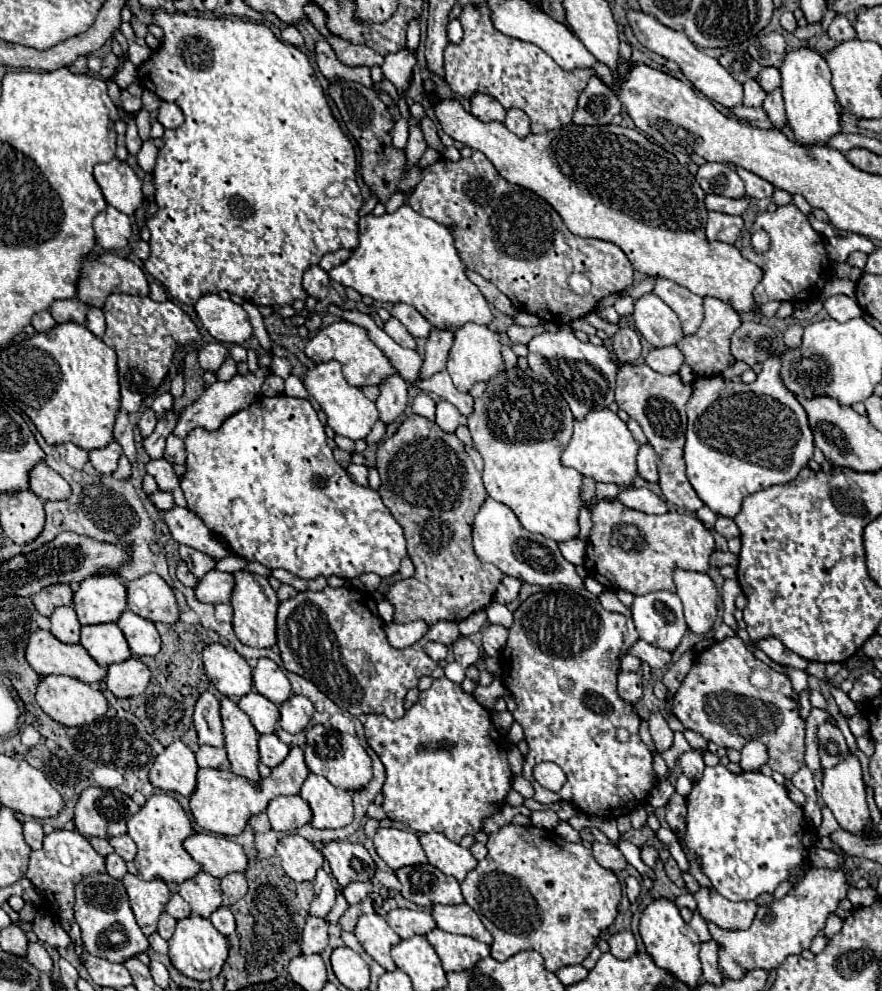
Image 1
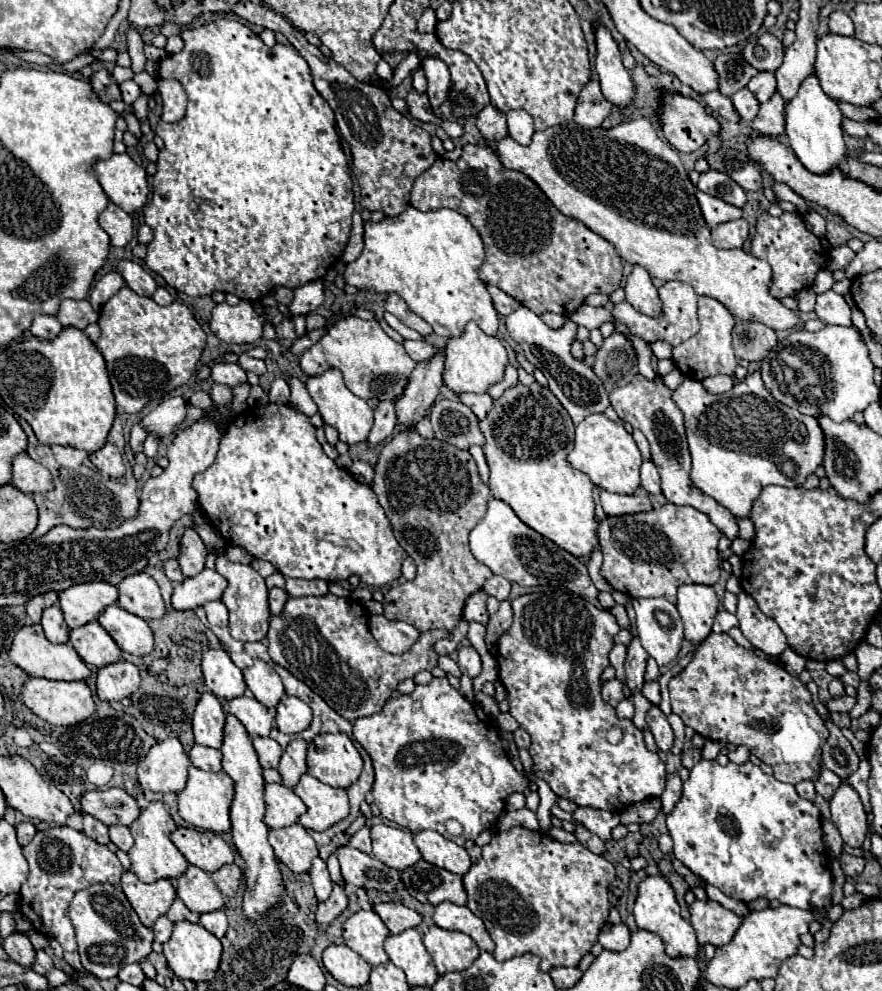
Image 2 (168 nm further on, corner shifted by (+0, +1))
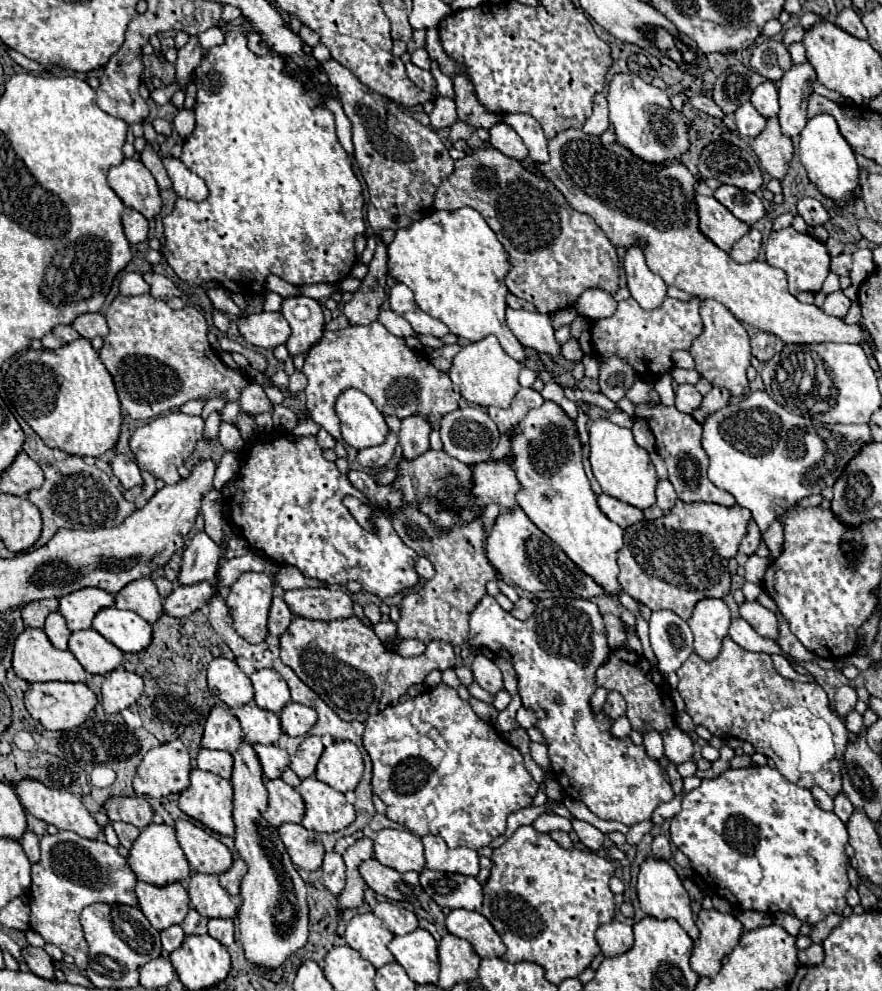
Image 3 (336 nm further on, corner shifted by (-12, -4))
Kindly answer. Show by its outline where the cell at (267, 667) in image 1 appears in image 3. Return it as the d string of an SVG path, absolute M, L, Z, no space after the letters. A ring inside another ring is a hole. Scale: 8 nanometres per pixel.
M260 669L250 675L254 685L254 701L258 707L280 713L286 703L290 703L290 689L286 681L274 669Z

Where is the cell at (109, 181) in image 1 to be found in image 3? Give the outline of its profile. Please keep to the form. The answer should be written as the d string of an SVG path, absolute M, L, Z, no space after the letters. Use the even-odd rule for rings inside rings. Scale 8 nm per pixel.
M124 159L120 165L110 167L108 185L130 209L136 209L146 219L160 213L162 197L152 173L138 159Z

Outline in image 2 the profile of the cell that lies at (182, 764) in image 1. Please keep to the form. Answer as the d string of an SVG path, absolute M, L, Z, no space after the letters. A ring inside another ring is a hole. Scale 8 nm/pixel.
M178 738L156 742L136 768L136 778L142 788L152 792L180 792L188 778L188 754Z

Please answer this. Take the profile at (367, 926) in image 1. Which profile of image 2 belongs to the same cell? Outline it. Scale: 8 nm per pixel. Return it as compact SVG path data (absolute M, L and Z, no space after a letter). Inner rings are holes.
M360 910L342 924L344 944L362 956L370 966L386 964L388 956L382 948L390 930L374 910Z

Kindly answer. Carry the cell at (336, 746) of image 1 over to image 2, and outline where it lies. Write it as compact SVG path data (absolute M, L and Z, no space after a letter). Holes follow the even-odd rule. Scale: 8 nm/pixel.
M318 734L308 746L308 774L334 788L348 788L362 772L362 758L346 734Z

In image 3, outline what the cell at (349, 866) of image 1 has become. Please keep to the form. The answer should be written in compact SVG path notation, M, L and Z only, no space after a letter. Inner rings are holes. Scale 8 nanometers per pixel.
M368 859L360 865L360 877L378 895L386 895L390 901L410 901L414 903L420 895L420 881L416 871L398 873L376 859Z

